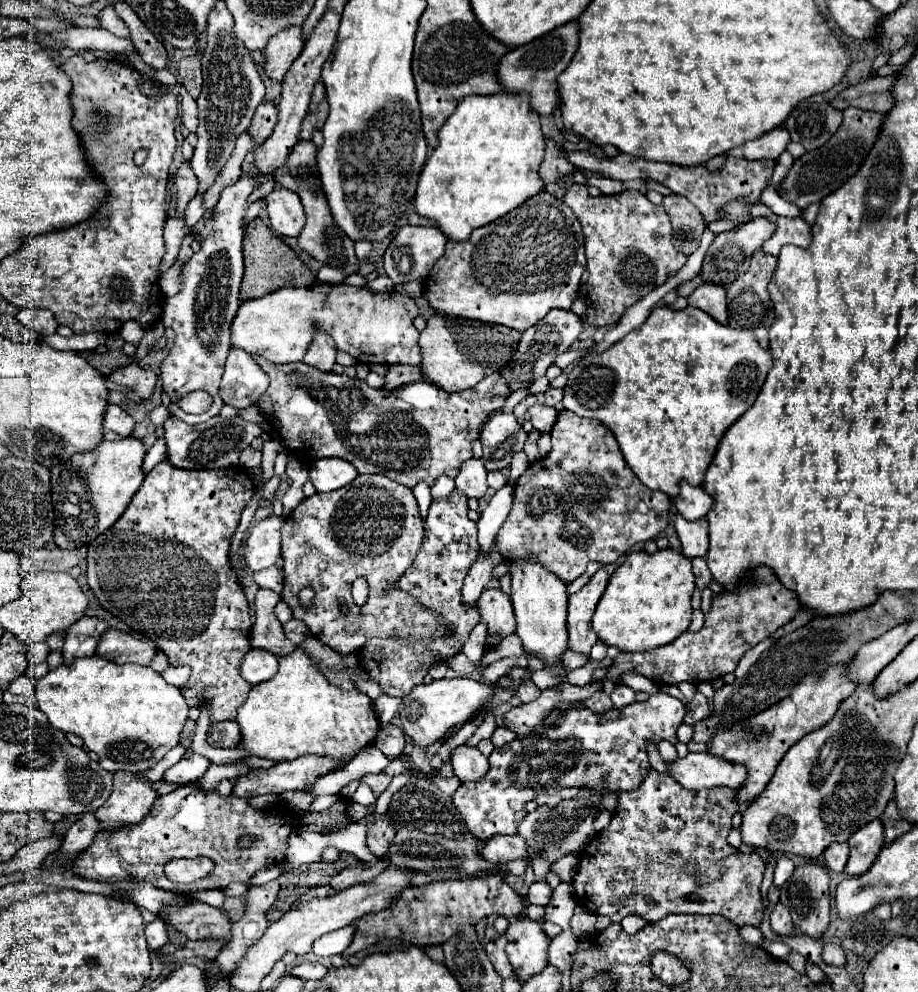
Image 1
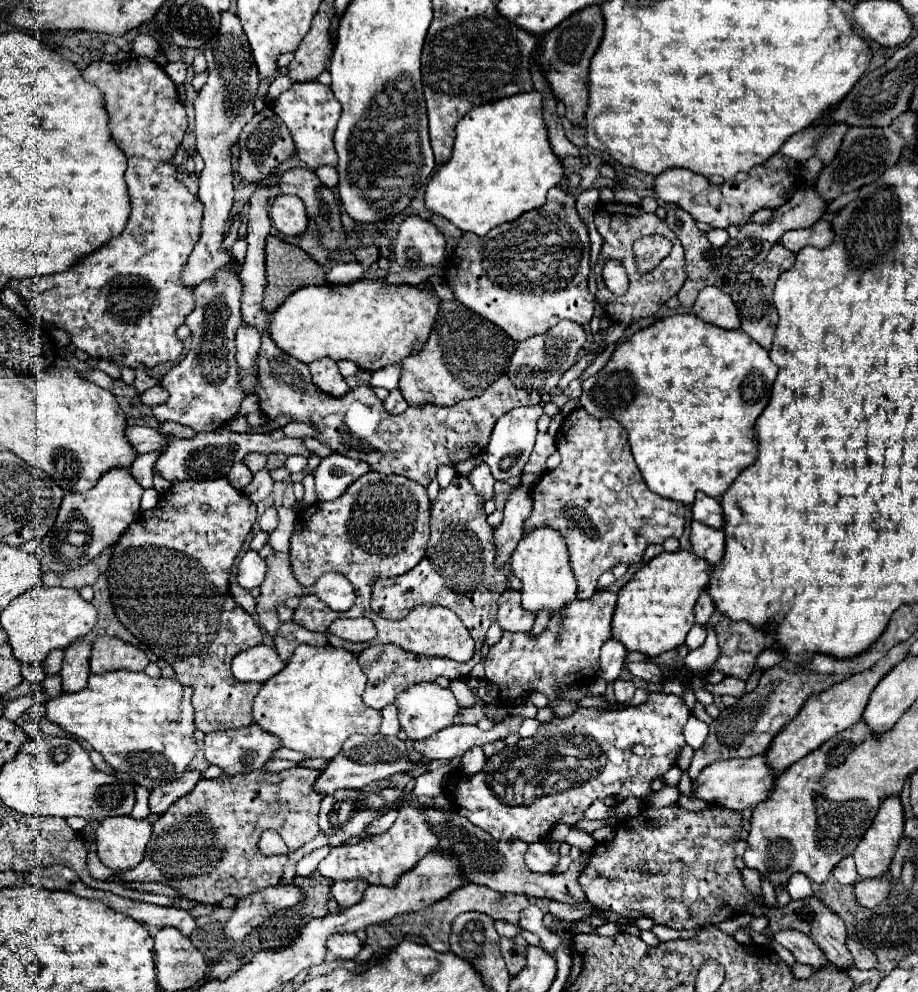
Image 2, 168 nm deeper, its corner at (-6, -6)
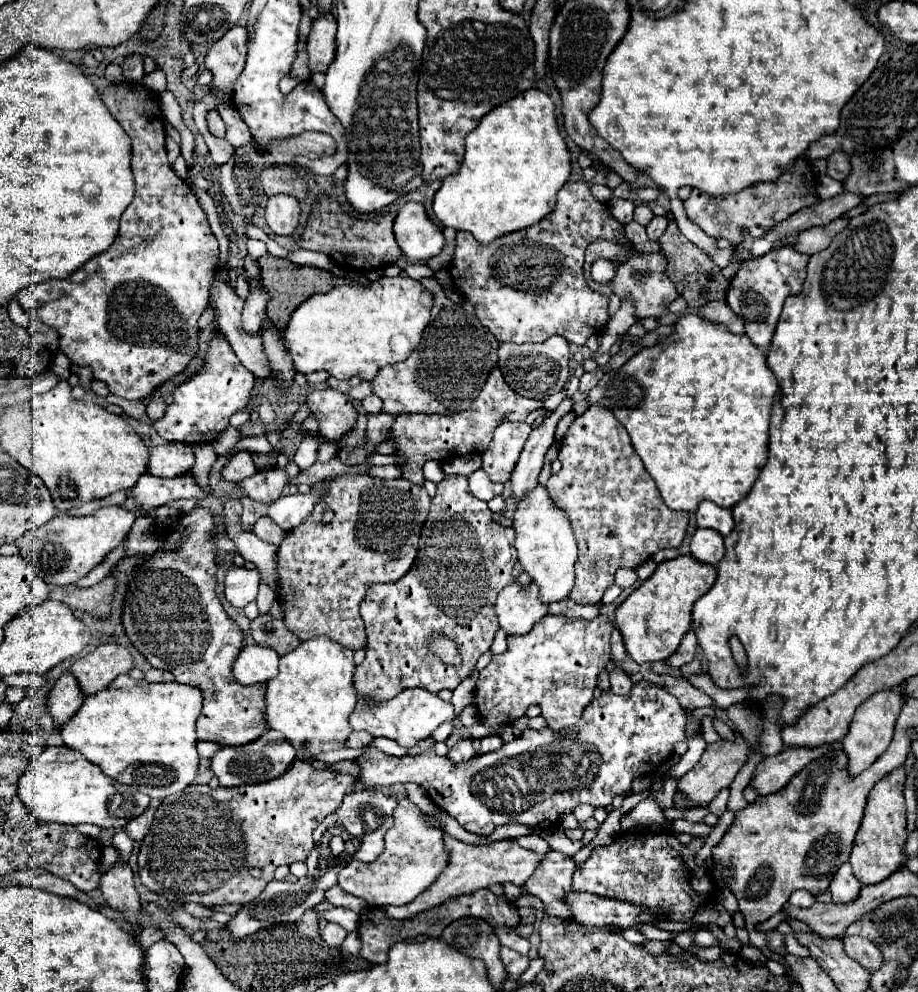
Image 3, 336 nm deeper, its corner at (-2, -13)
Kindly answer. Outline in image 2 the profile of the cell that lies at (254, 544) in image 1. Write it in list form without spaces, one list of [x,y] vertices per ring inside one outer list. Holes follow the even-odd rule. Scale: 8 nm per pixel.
[[[248,551],[238,565],[238,585],[244,589],[254,589],[262,583],[266,575],[266,561],[256,553],[256,551]]]

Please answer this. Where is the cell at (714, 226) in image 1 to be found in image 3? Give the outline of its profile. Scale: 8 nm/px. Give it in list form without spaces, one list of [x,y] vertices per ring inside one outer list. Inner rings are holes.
[[[836,218],[826,226],[814,226],[808,230],[798,232],[798,240],[794,242],[796,252],[800,254],[814,254],[814,252],[822,252],[828,248],[830,240],[848,224],[846,218]]]

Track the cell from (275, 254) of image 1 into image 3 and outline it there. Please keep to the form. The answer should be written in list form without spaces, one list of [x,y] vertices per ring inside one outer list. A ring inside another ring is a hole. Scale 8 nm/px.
[[[264,254],[260,258],[260,282],[264,290],[270,294],[266,316],[278,330],[282,330],[282,326],[288,324],[288,318],[292,314],[292,290],[294,290],[294,308],[296,308],[300,302],[308,300],[312,294],[330,292],[334,288],[334,276],[330,272],[318,270],[312,266],[294,266],[290,260],[276,258],[272,254]]]

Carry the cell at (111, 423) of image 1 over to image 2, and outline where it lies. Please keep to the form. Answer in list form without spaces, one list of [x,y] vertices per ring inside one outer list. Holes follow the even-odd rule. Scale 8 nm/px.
[[[128,427],[126,437],[138,453],[164,451],[170,443],[170,435],[164,435],[152,427]]]

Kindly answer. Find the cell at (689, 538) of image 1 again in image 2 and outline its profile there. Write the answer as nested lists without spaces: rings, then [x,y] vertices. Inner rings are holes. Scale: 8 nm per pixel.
[[[692,521],[692,531],[690,531],[690,543],[692,551],[706,559],[710,565],[716,565],[724,557],[724,531],[708,527],[700,521]]]

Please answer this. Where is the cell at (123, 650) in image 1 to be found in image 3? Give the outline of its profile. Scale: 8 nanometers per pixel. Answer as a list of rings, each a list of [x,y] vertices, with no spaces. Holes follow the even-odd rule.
[[[102,644],[94,652],[82,656],[70,666],[84,694],[94,694],[106,688],[118,674],[128,674],[134,668],[132,654],[118,644]]]

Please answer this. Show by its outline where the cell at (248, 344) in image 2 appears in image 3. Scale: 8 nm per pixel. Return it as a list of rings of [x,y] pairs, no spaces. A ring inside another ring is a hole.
[[[250,284],[250,294],[244,300],[244,314],[242,314],[242,328],[248,334],[258,334],[260,332],[260,322],[266,314],[266,302],[268,302],[268,294],[266,290],[262,290],[262,286],[252,286]]]

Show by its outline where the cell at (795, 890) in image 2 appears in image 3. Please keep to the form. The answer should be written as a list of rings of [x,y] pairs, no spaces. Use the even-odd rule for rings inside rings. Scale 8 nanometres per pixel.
[[[796,890],[796,892],[792,892],[792,896],[790,896],[790,904],[792,904],[792,906],[808,908],[808,906],[812,906],[814,902],[816,902],[816,898],[814,898],[812,894],[808,894],[806,890]]]

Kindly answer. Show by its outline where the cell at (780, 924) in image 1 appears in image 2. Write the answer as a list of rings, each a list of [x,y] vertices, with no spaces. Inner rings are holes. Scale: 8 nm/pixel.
[[[782,929],[778,933],[774,933],[774,939],[786,947],[794,959],[798,963],[804,963],[804,965],[810,965],[814,971],[822,969],[828,965],[828,959],[826,955],[812,943],[810,937],[806,937],[804,933],[800,931],[794,931],[794,929]]]

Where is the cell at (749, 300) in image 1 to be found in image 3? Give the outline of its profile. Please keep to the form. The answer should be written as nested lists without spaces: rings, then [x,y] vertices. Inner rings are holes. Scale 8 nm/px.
[[[782,246],[756,260],[744,262],[738,274],[730,280],[726,302],[744,320],[746,336],[754,346],[768,350],[786,296],[800,292],[800,284],[806,278],[806,262],[806,254],[798,254],[792,246]]]

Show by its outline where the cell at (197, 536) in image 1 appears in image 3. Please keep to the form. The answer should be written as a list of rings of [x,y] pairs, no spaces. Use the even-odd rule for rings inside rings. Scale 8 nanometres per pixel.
[[[194,508],[188,514],[176,518],[176,524],[164,534],[164,548],[148,554],[144,562],[134,570],[128,584],[122,610],[122,626],[130,642],[140,650],[140,654],[154,666],[174,674],[176,682],[186,686],[196,686],[202,690],[204,706],[196,722],[196,734],[200,740],[216,742],[220,746],[240,746],[248,744],[260,734],[264,734],[264,692],[266,684],[240,686],[232,678],[232,664],[244,646],[244,632],[226,614],[214,588],[216,588],[216,558],[218,558],[218,526],[210,508]]]

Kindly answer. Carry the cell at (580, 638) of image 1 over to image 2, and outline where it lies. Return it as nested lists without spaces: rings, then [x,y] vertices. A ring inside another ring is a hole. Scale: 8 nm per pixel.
[[[598,591],[592,599],[574,599],[564,607],[560,619],[550,619],[548,627],[538,635],[508,633],[502,641],[490,647],[486,665],[486,681],[498,687],[498,701],[502,705],[518,701],[518,695],[530,695],[534,691],[546,695],[550,701],[562,699],[572,685],[590,685],[600,673],[600,647],[612,637],[612,615],[616,609],[616,593]]]

